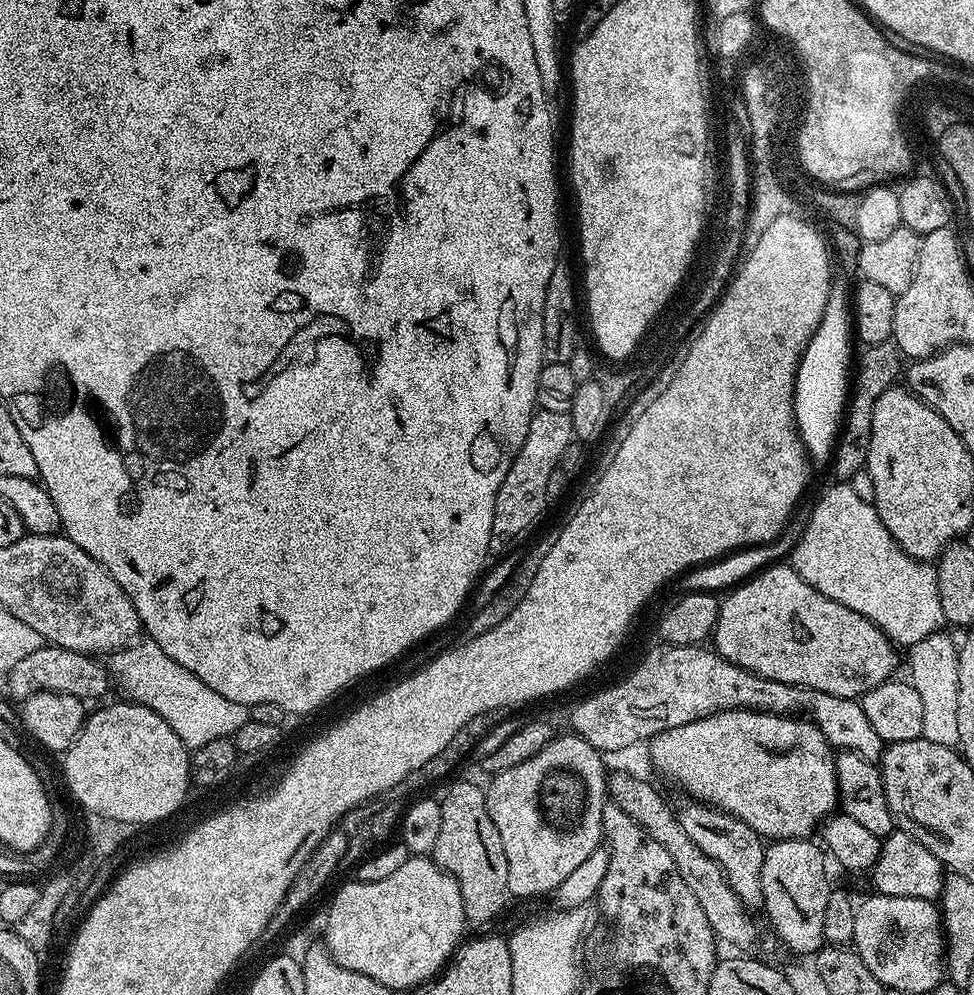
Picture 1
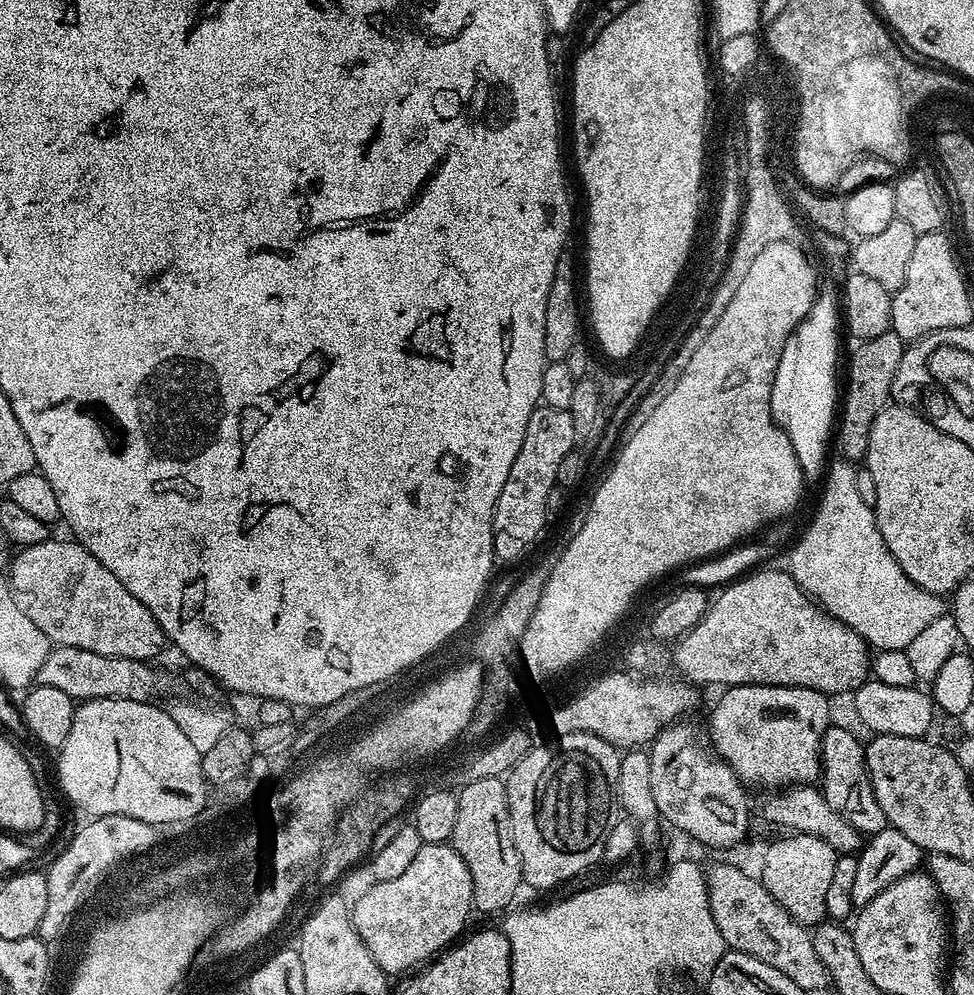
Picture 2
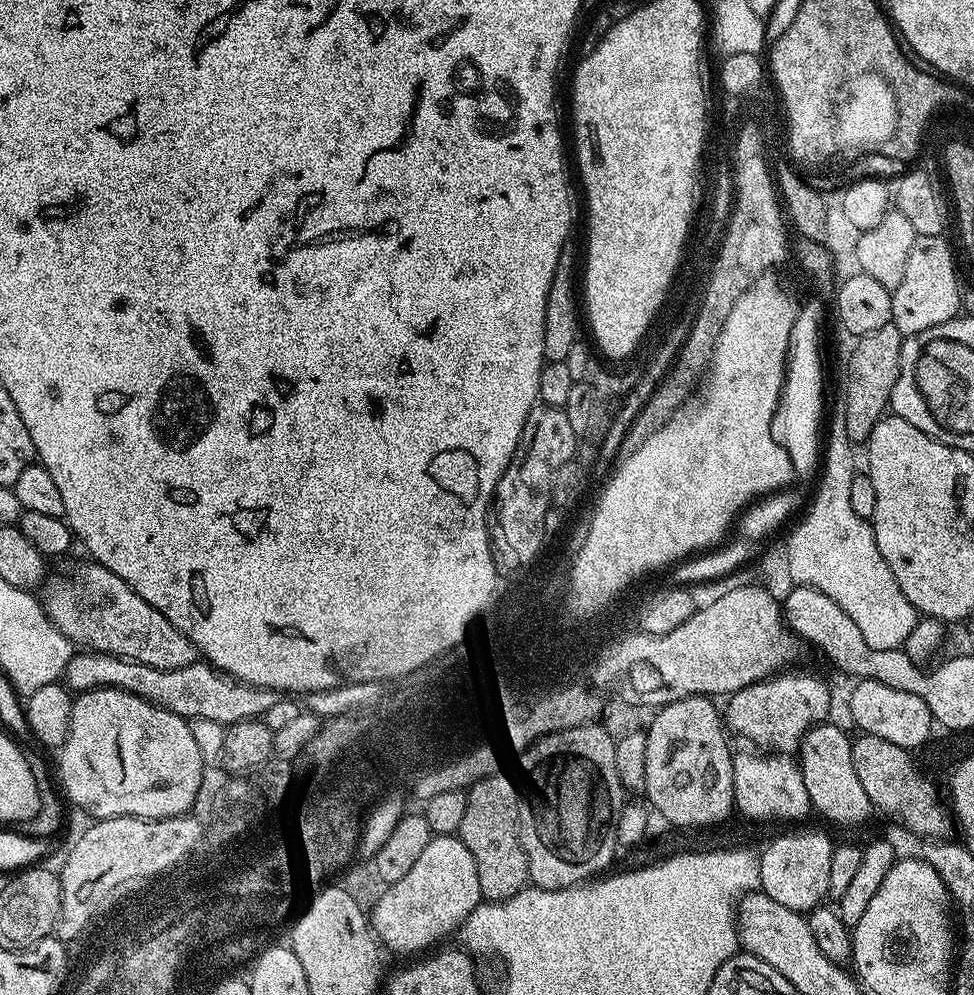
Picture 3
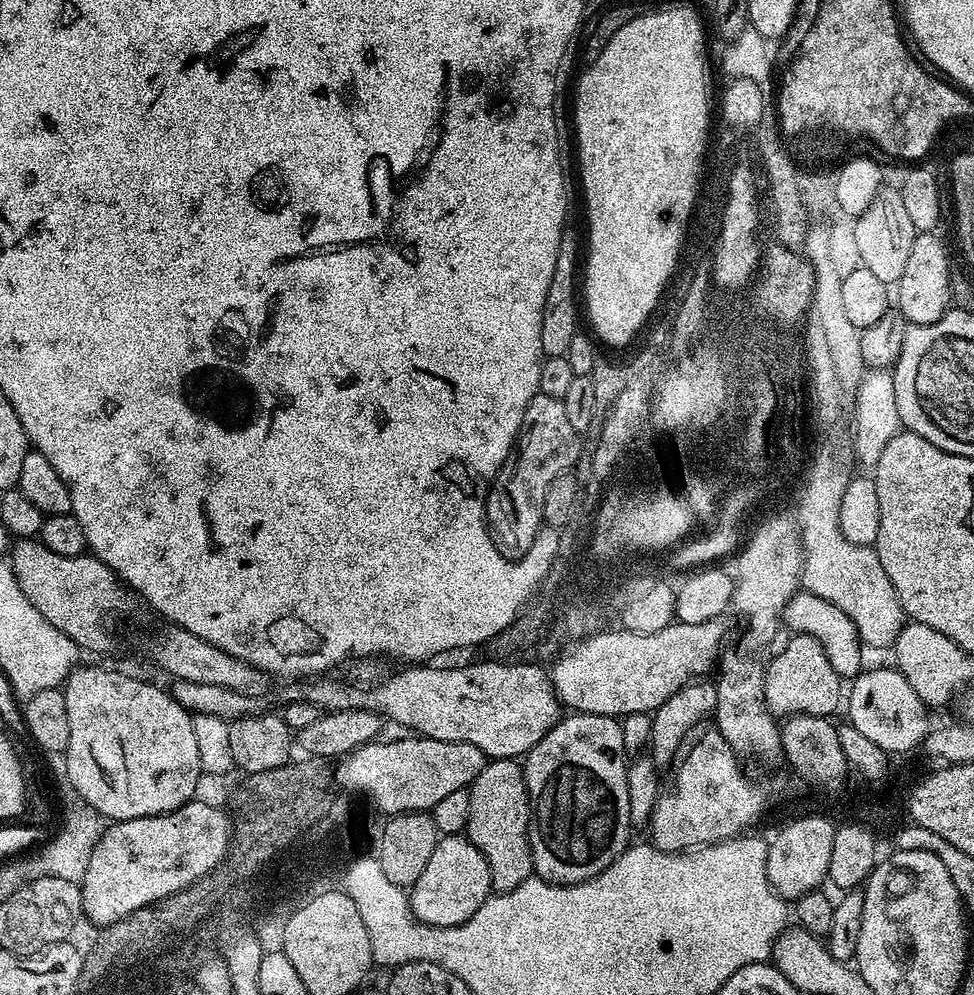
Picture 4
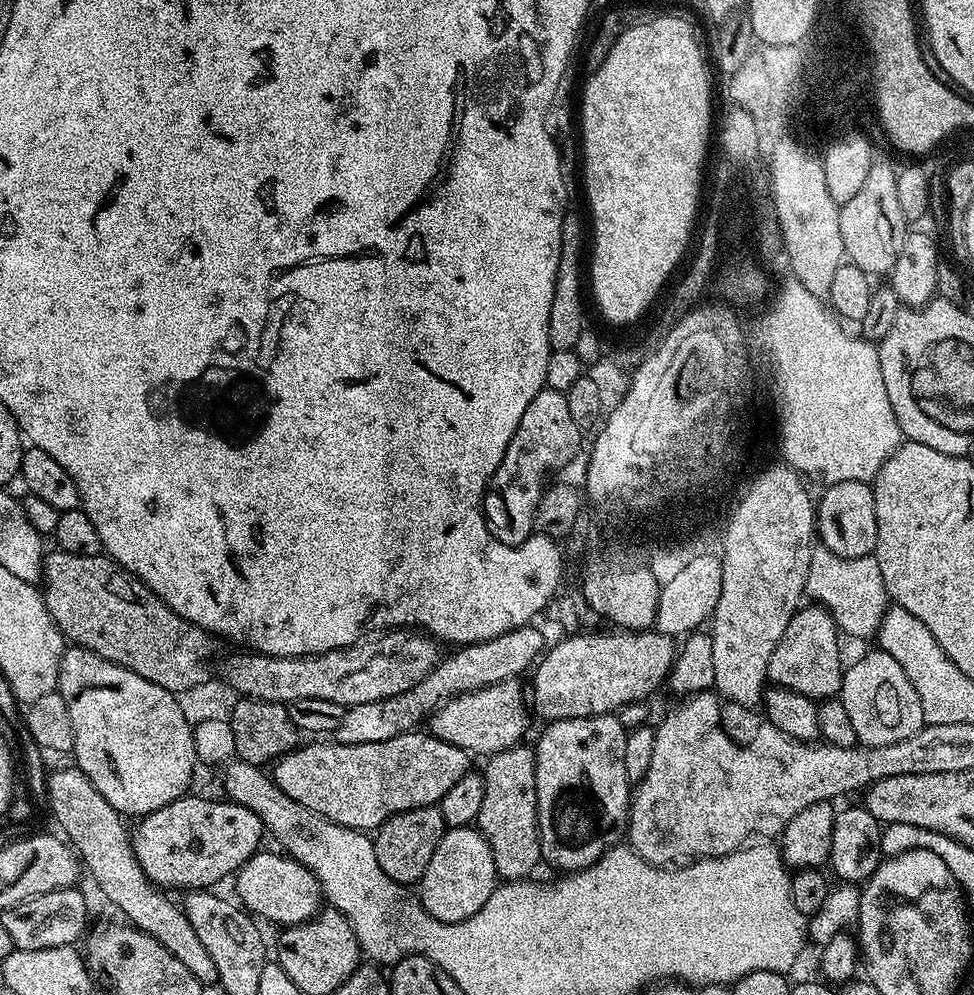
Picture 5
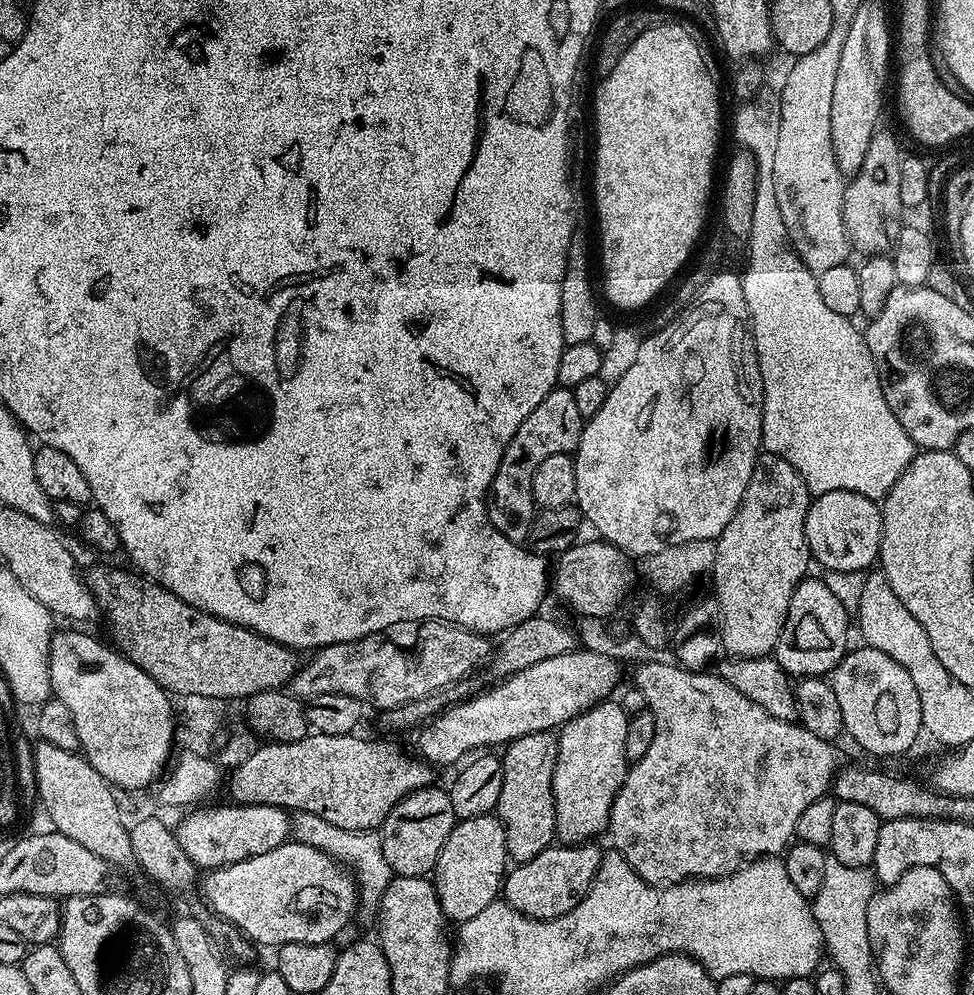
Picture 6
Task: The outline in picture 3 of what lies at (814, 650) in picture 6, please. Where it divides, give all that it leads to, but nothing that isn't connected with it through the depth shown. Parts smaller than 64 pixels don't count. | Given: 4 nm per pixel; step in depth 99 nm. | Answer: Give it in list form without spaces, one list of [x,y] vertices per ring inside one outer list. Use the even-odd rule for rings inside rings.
[[[788,670],[785,671],[783,674],[777,674],[767,680],[759,680],[757,684],[751,684],[750,686],[746,686],[742,690],[738,690],[737,692],[732,693],[731,696],[727,697],[726,703],[728,705],[723,705],[722,708],[722,720],[723,723],[726,725],[727,731],[729,733],[737,732],[740,736],[745,736],[746,739],[749,740],[749,745],[755,746],[757,749],[760,750],[771,750],[773,753],[776,754],[792,754],[799,749],[800,744],[804,740],[804,735],[808,733],[812,727],[816,724],[823,724],[825,721],[829,719],[828,711],[832,708],[832,692],[830,689],[827,688],[826,685],[823,684],[822,681],[819,680],[816,676],[811,676],[808,672],[792,672],[796,670]]]

